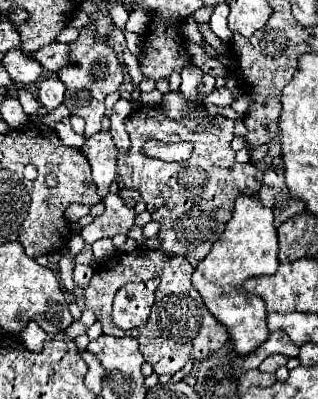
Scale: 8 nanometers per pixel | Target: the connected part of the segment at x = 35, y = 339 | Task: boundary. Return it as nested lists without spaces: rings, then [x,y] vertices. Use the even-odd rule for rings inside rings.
[[[29,321],[27,327],[19,333],[19,339],[29,351],[41,351],[43,349],[43,341],[51,339],[51,335],[47,335],[35,321]]]

